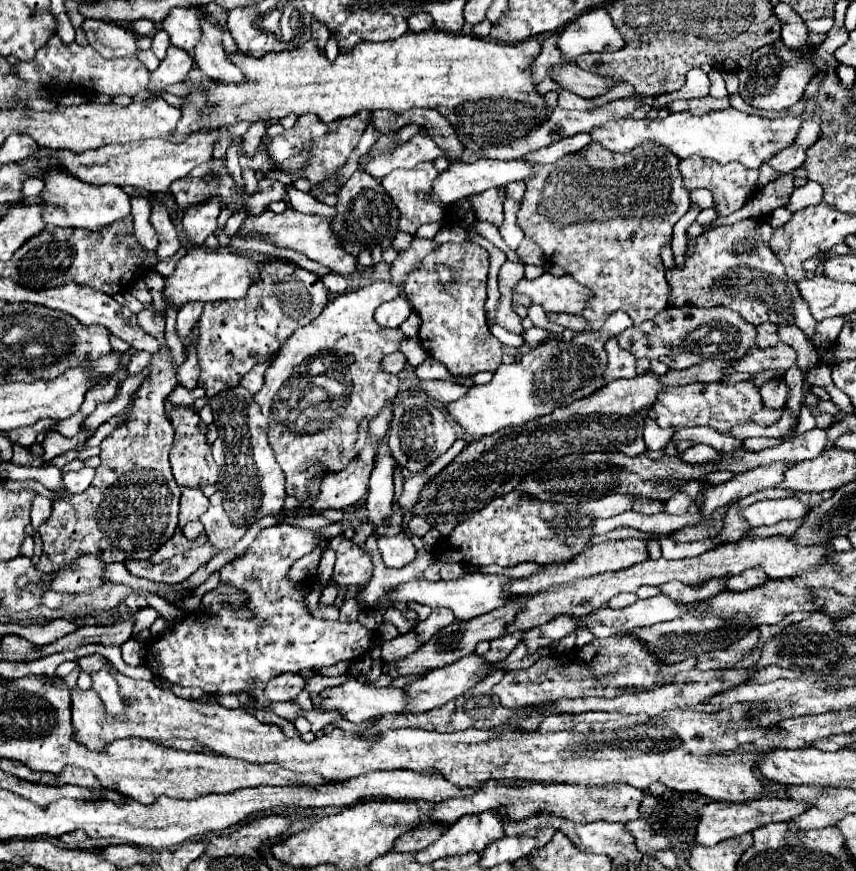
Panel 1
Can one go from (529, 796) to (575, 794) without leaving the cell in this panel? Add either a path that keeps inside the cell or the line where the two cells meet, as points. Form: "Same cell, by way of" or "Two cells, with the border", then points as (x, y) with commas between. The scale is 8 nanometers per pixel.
Same cell, by way of (552, 792)

